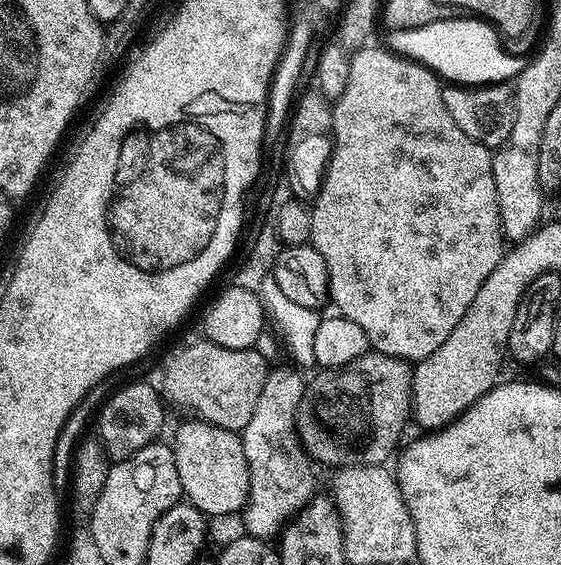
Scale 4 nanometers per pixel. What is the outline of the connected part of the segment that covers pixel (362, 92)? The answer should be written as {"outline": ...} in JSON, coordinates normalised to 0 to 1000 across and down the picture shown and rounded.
{"outline":[[[658,78],[647,88],[636,88],[626,97],[624,142],[617,142],[617,163],[597,175],[592,189],[592,280],[585,285],[585,297],[578,303],[578,324],[570,338],[560,345],[554,359],[556,419],[553,432],[581,460],[585,483],[585,517],[590,540],[599,540],[604,561],[631,566],[645,588],[652,588],[658,614],[668,625],[722,634],[736,644],[749,641],[774,616],[784,614],[809,588],[809,573],[824,563],[838,531],[845,531],[847,519],[859,506],[859,496],[873,488],[895,460],[902,441],[898,405],[891,395],[891,363],[888,340],[881,326],[881,297],[877,296],[879,267],[868,258],[852,255],[809,219],[795,184],[788,184],[791,152],[763,119],[734,110],[729,103],[715,103],[683,80]]]}

